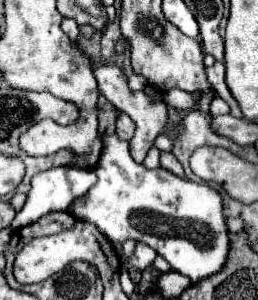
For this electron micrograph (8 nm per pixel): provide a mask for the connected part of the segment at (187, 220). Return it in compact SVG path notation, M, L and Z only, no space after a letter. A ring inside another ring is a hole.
M114 135L104 137L104 149L100 155L100 161L96 163L98 169L98 183L86 193L86 203L76 205L74 203L74 217L84 219L88 223L94 223L102 235L106 235L112 243L126 243L128 239L136 243L146 243L148 247L154 247L158 255L162 255L174 271L186 275L196 283L198 279L204 279L206 275L212 275L222 267L226 261L226 249L228 249L228 231L222 215L222 197L218 191L214 191L208 185L192 183L182 177L174 177L170 171L158 167L158 169L146 169L144 165L138 165L130 153L128 143L120 141Z

